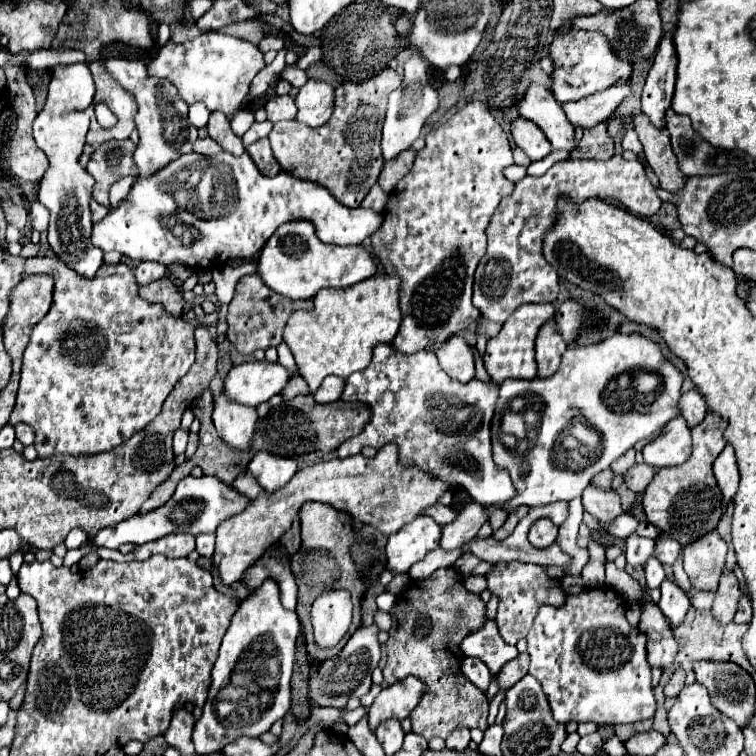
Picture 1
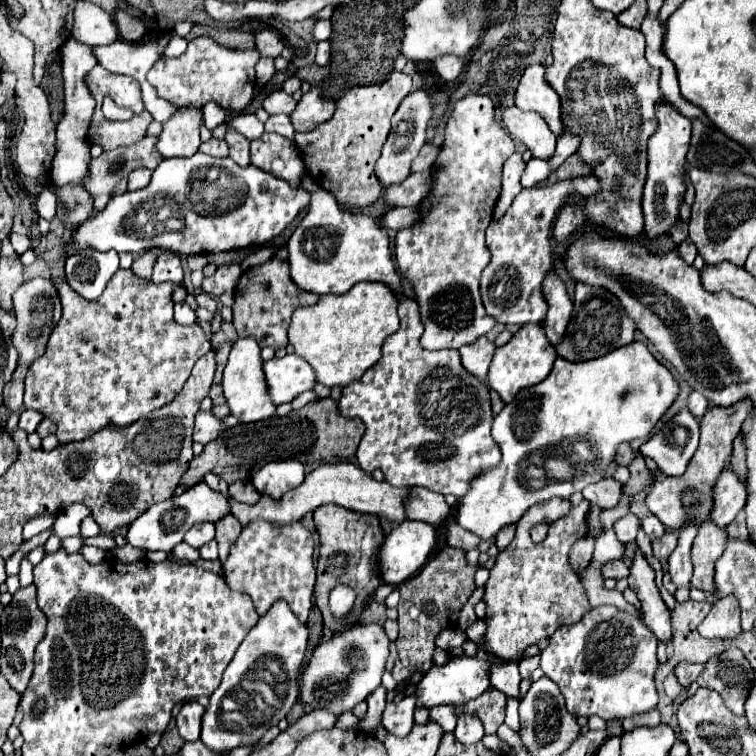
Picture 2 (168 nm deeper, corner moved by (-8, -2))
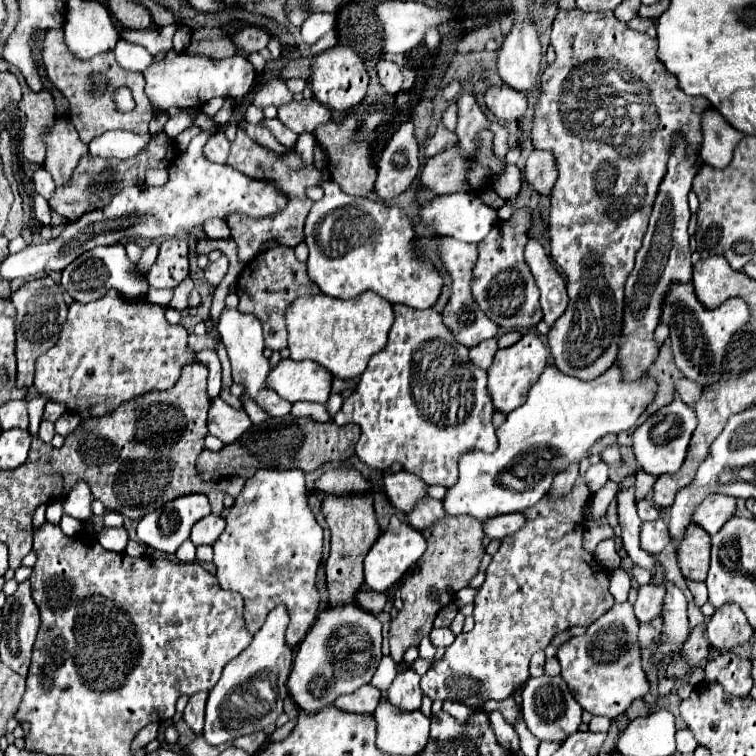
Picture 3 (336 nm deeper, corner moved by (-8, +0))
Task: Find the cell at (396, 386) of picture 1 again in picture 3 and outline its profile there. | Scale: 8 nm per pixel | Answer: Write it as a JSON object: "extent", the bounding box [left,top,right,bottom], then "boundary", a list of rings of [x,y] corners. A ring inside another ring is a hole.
{"extent":[334,305,498,487],"boundary":[[[394,305],[396,321],[390,329],[388,345],[376,353],[366,371],[360,375],[360,381],[354,387],[354,393],[344,399],[342,409],[336,413],[334,423],[358,423],[362,435],[356,443],[356,455],[370,469],[384,471],[386,467],[400,463],[404,471],[420,475],[428,485],[452,487],[458,477],[458,459],[468,451],[494,453],[498,443],[492,425],[492,397],[486,387],[486,371],[478,369],[470,357],[468,347],[454,341],[450,331],[442,325],[442,315],[432,309],[416,311],[408,305]]]}

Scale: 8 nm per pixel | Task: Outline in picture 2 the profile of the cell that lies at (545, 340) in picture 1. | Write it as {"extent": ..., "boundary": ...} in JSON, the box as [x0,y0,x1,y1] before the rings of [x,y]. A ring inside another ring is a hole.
{"extent":[542,269,572,345],"boundary":[[[554,269],[546,273],[542,283],[544,283],[542,293],[548,303],[548,313],[542,319],[542,325],[544,325],[546,337],[552,341],[552,345],[556,345],[560,341],[560,335],[564,335],[568,319],[572,315],[572,301],[566,293],[564,281],[558,277]]]}

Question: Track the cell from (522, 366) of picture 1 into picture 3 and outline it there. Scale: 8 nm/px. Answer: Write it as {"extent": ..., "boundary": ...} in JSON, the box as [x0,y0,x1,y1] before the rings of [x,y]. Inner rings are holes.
{"extent":[488,333,548,413],"boundary":[[[526,333],[512,347],[498,349],[494,363],[488,369],[488,391],[494,401],[494,409],[502,413],[510,413],[516,407],[520,407],[526,401],[532,385],[540,379],[540,373],[546,367],[546,359],[548,359],[548,349],[538,333]]]}

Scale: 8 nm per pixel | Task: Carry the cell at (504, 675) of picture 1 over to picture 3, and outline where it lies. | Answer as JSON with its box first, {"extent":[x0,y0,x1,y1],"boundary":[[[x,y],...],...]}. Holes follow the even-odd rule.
{"extent":[530,651,546,677],"boundary":[[[538,651],[538,653],[532,655],[532,661],[530,661],[530,677],[540,677],[542,675],[544,661],[546,661],[544,651]]]}

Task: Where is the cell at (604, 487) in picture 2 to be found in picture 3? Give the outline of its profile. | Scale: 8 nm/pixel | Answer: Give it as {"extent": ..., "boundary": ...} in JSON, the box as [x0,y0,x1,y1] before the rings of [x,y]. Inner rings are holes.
{"extent":[586,461,608,493],"boundary":[[[600,461],[598,465],[592,465],[586,473],[586,485],[592,493],[596,493],[600,487],[604,487],[608,481],[608,465]]]}

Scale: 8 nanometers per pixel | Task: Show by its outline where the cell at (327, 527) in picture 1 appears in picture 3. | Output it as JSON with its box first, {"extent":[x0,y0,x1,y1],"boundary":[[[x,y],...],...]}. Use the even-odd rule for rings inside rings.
{"extent":[322,495,380,607],"boundary":[[[330,495],[322,501],[322,515],[330,527],[332,541],[330,541],[330,555],[326,561],[326,587],[328,587],[328,601],[330,607],[338,607],[344,603],[352,603],[358,589],[364,583],[362,575],[362,561],[372,547],[372,543],[380,535],[380,527],[376,521],[376,513],[372,501],[366,497],[336,497]]]}

